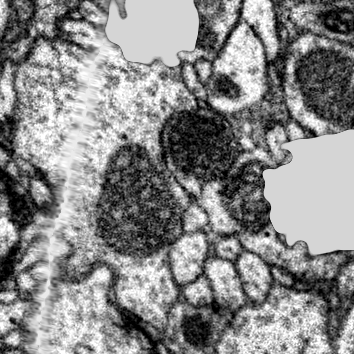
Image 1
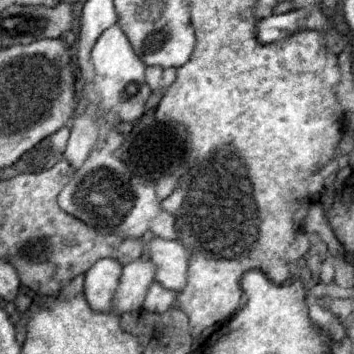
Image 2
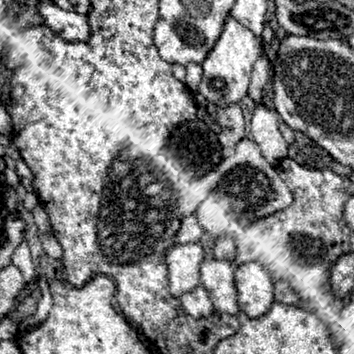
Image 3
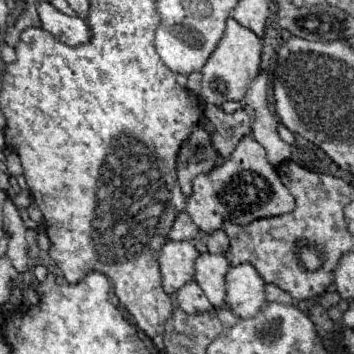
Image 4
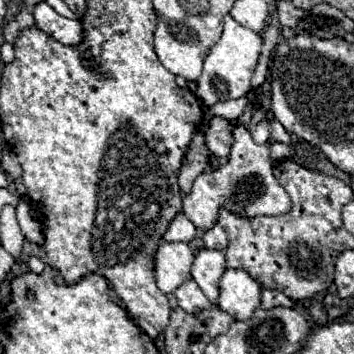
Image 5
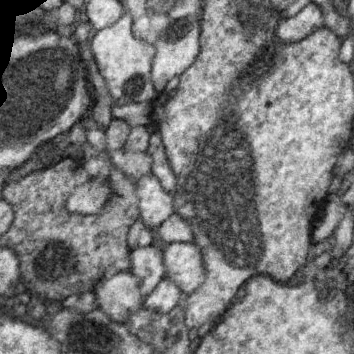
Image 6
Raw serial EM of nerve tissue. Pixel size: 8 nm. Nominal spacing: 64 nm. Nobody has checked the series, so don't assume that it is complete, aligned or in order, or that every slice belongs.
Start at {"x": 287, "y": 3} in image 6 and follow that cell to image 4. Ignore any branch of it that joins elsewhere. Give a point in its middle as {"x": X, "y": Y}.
{"x": 79, "y": 3}

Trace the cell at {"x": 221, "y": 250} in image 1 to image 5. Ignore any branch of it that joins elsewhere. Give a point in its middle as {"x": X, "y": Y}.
{"x": 216, "y": 239}

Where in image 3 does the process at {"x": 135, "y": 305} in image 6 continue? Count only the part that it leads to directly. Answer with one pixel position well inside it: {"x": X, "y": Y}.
{"x": 255, "y": 289}

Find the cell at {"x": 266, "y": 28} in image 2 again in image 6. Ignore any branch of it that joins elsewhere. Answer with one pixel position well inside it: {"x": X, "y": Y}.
{"x": 295, "y": 29}

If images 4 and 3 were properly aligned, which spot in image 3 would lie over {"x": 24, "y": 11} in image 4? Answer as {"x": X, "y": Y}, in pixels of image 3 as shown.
{"x": 20, "y": 8}

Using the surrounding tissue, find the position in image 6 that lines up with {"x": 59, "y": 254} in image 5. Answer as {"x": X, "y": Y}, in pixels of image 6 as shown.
{"x": 294, "y": 254}

